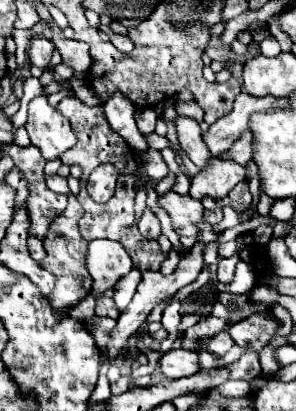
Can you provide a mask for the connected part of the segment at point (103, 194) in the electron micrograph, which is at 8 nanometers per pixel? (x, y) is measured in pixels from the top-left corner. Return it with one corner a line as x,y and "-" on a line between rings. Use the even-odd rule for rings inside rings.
100,165
96,171
90,173
86,189
96,203
106,203
114,193
116,179
118,179
118,169
114,165

